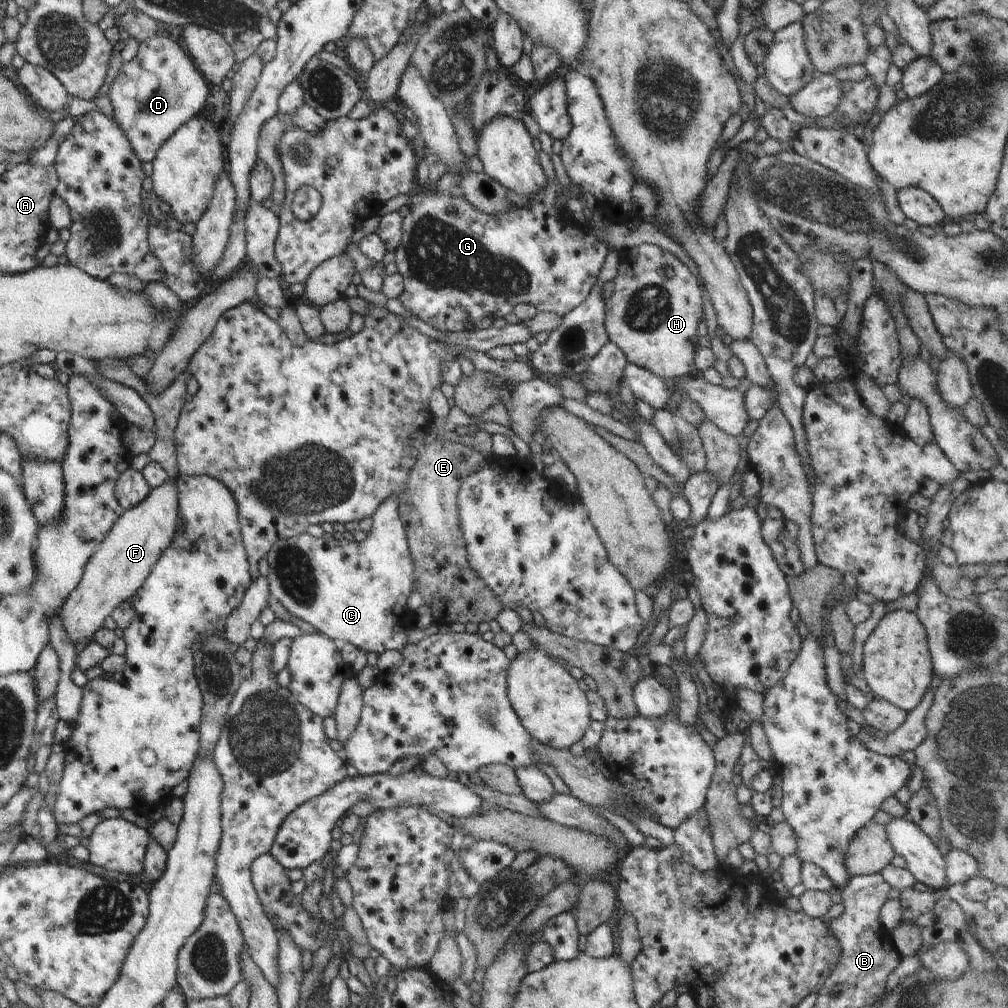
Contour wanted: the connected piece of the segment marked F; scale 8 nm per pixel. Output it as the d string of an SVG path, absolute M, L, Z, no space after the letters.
M174 481L152 488L150 494L138 504L124 510L114 522L106 538L100 542L84 568L84 575L75 590L67 597L59 611L62 626L72 642L84 642L103 627L108 616L122 602L129 600L148 578L148 574L168 549L178 522L177 489Z

